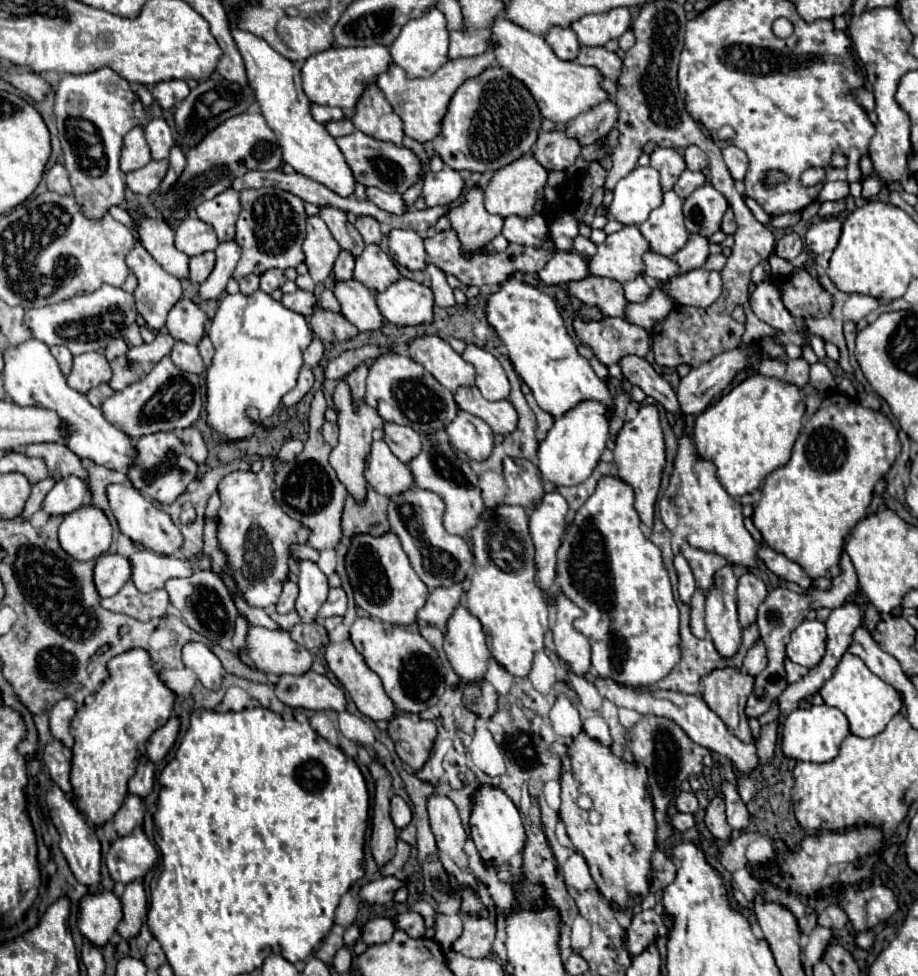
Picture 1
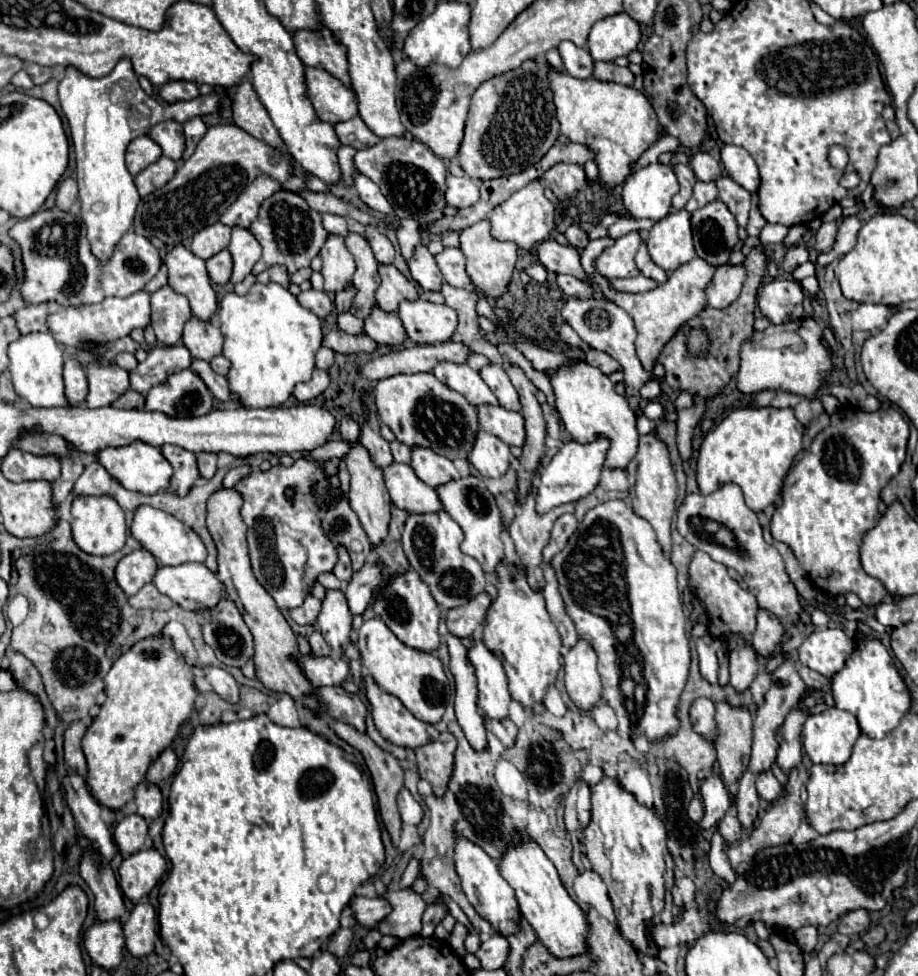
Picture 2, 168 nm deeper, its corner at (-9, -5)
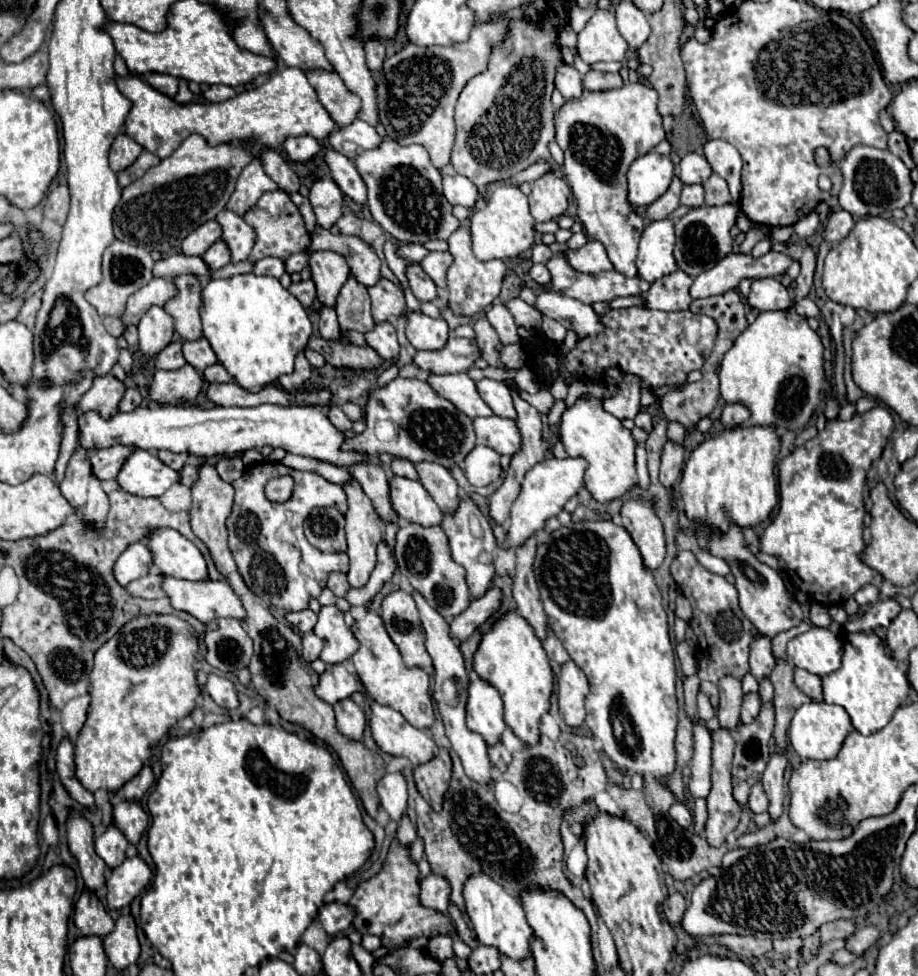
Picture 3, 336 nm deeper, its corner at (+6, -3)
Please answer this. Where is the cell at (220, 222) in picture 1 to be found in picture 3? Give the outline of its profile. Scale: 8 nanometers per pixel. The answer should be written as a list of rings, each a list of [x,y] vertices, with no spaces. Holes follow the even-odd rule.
[[[255,156],[241,172],[239,180],[237,180],[237,188],[229,198],[227,208],[235,210],[237,214],[245,214],[259,198],[263,192],[269,190],[277,190],[277,184],[265,174],[261,160]]]

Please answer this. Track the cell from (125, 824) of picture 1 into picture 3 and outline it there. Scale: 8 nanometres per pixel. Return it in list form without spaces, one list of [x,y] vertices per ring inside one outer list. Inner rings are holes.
[[[111,824],[107,830],[95,838],[95,852],[109,868],[117,868],[117,864],[123,864],[127,850],[125,836]]]

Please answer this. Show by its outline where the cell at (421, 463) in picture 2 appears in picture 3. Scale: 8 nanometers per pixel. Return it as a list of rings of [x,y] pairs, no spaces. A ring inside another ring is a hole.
[[[417,462],[415,468],[419,472],[419,482],[433,496],[443,514],[453,514],[461,502],[461,494],[451,472],[433,462]]]

